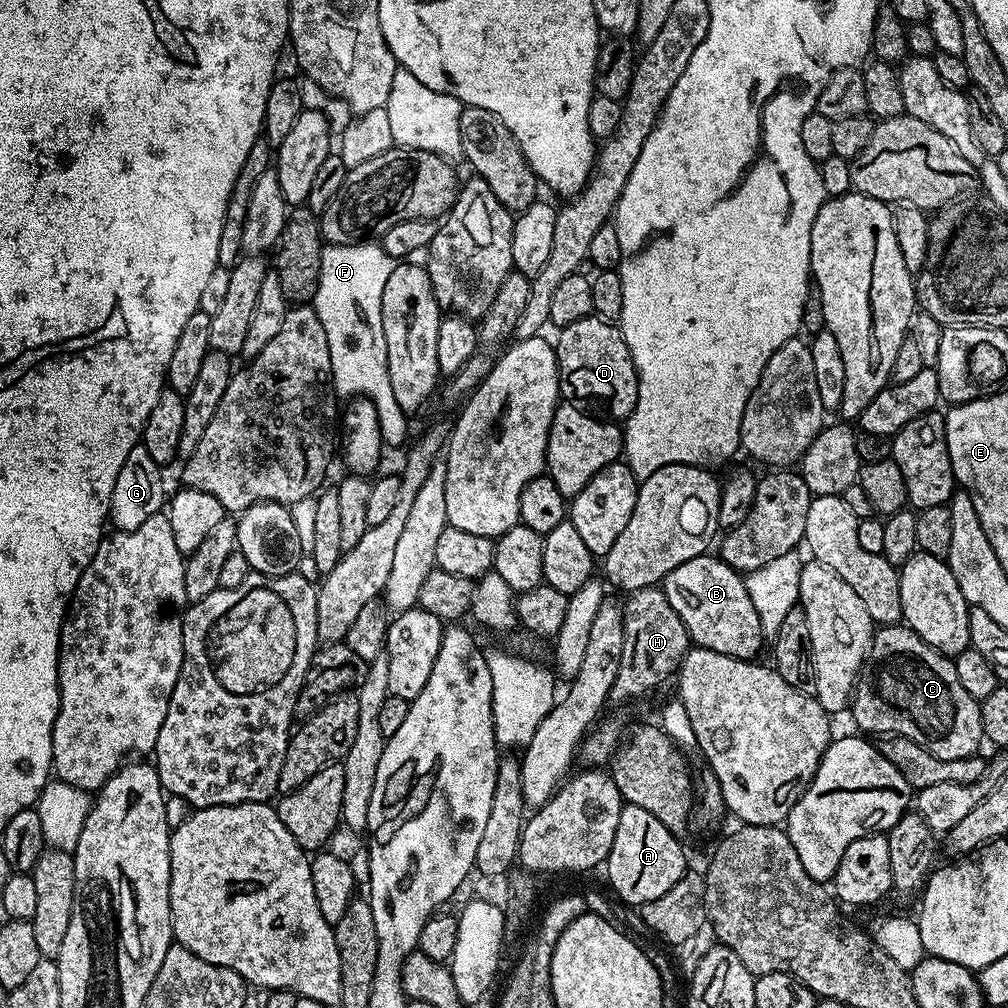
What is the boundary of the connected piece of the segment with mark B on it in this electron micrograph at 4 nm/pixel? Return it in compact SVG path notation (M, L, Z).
M705 554L698 558L690 558L690 562L682 562L662 581L662 587L666 594L666 602L674 606L674 614L682 618L682 622L688 631L688 639L695 647L714 650L718 654L733 656L739 660L752 660L760 652L760 647L766 643L766 637L762 630L762 622L758 618L758 610L754 610L754 602L750 602L750 594L744 585L745 577L735 572L725 560L716 554Z

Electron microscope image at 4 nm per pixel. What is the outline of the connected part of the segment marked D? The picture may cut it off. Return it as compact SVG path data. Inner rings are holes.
M593 314L578 322L570 322L570 326L559 329L558 335L560 337L555 337L554 347L556 365L560 367L561 393L577 401L605 400L617 421L627 421L638 402L638 378L619 327Z

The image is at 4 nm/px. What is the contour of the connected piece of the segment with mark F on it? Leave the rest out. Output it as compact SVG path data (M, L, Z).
M376 242L328 244L322 254L314 307L318 318L322 318L322 330L326 330L332 386L337 397L371 400L380 419L381 433L400 444L408 436L409 417L402 406L398 406L394 386L390 386L386 338L382 330L382 290L396 266L392 253Z

